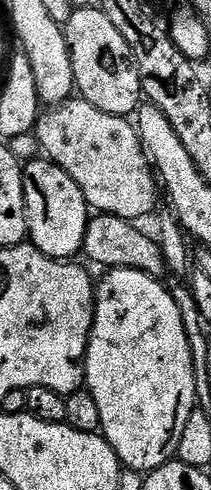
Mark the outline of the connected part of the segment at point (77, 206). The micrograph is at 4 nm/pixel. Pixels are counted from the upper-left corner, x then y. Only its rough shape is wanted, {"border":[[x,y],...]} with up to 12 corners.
{"border":[[51,160],[23,164],[27,235],[41,254],[83,251],[89,209]]}

